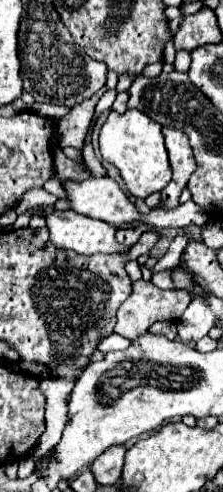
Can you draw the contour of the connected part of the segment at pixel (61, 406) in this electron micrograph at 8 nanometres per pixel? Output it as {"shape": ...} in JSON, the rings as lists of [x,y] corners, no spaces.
{"shape":[[[37,376],[39,390],[45,394],[45,424],[47,430],[39,438],[37,446],[31,450],[31,458],[37,460],[43,454],[47,454],[61,438],[61,432],[67,422],[67,398],[71,394],[71,388],[75,386],[75,380],[55,380]]]}

